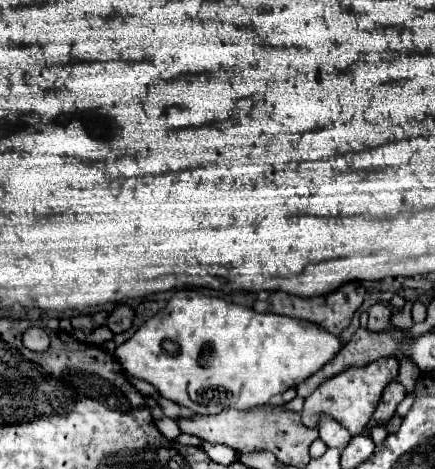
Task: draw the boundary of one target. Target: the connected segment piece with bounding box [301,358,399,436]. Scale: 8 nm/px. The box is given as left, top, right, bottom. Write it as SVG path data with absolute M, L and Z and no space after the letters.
M379 358L363 368L347 368L341 374L329 378L327 382L323 382L307 400L303 406L303 424L309 428L315 428L315 414L327 414L331 418L335 418L341 426L345 426L351 436L357 436L363 432L363 428L367 426L373 410L377 408L381 394L385 390L385 386L389 382L393 382L399 374L399 362L397 358Z

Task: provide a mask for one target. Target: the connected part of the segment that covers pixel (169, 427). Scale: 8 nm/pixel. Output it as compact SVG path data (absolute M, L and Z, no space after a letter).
M159 418L159 420L155 420L155 424L161 430L161 434L169 440L175 440L181 434L181 430L177 426L177 420L173 420L173 418Z

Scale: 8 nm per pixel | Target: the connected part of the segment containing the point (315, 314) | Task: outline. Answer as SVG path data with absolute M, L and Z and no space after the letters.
M349 282L349 284L343 284L339 290L329 292L325 296L317 296L317 298L295 298L291 294L285 294L285 292L271 292L267 304L269 304L271 312L287 314L291 318L301 318L301 320L315 322L317 326L323 326L331 334L339 336L341 330L345 326L349 326L351 316L355 314L355 310L363 304L363 298L365 298L365 288L359 282Z

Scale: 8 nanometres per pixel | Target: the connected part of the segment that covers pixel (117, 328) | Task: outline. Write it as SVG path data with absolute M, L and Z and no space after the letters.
M127 304L117 306L117 308L109 314L109 318L107 318L107 328L109 328L113 334L121 334L121 332L125 332L125 330L131 328L133 316L135 316L135 312L133 312L131 306L127 306Z

